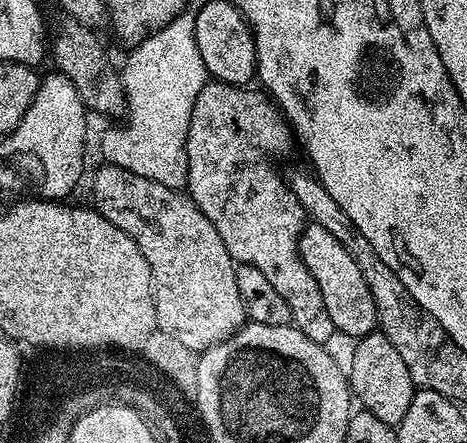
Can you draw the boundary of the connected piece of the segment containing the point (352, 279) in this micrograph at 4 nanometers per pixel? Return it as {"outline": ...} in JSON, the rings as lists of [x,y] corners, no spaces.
{"outline":[[[307,222],[302,228],[302,236],[298,239],[300,257],[304,265],[308,265],[308,273],[316,277],[316,285],[320,285],[320,293],[324,296],[324,309],[332,316],[335,332],[351,335],[357,341],[363,335],[370,334],[378,327],[376,317],[376,301],[372,301],[372,293],[368,293],[368,285],[364,281],[364,273],[360,273],[360,265],[352,261],[352,253],[324,229],[324,225]]]}

